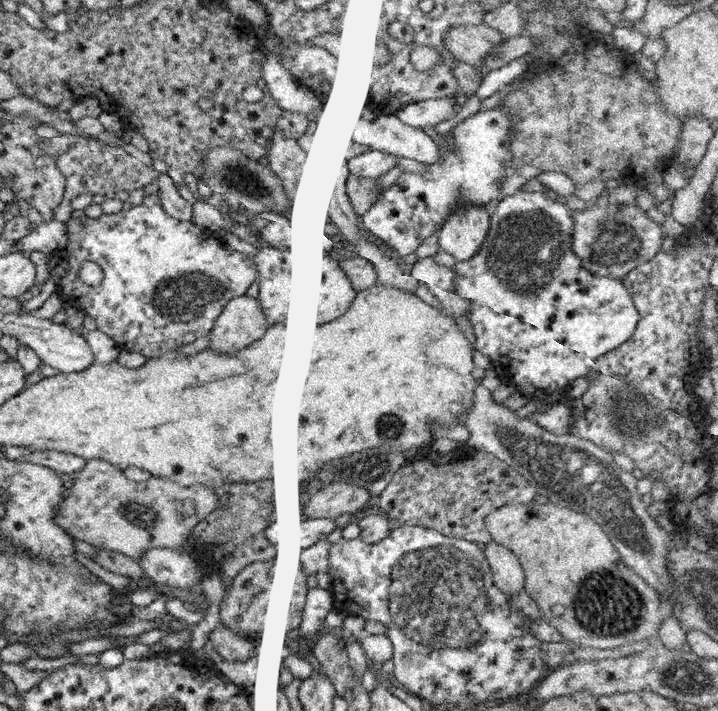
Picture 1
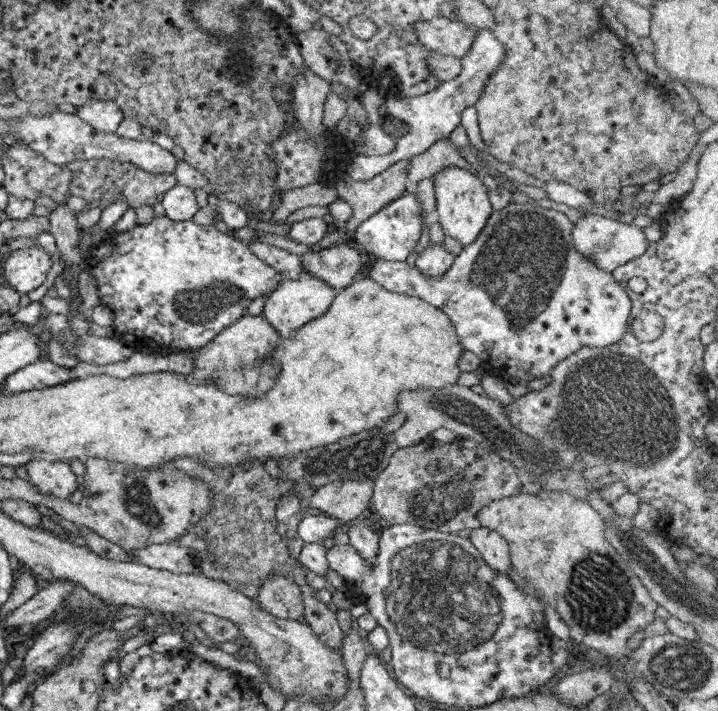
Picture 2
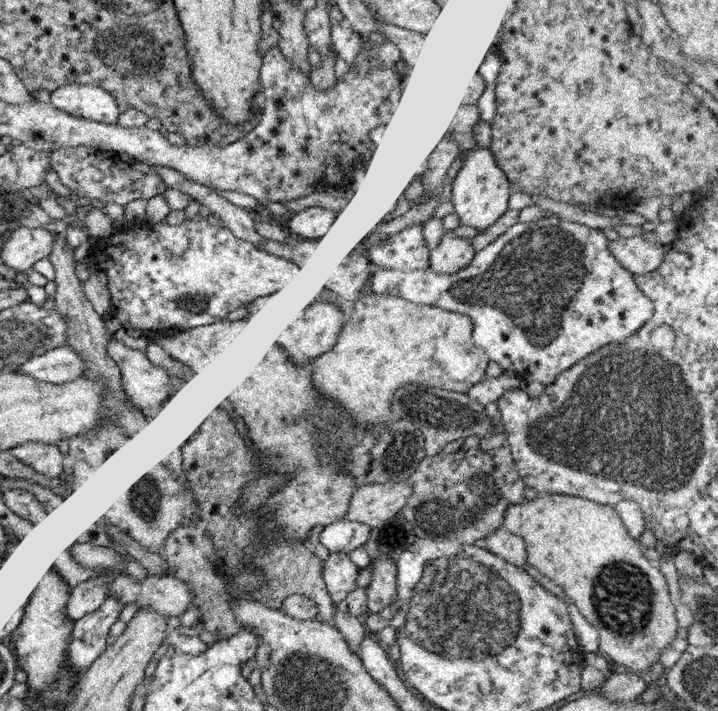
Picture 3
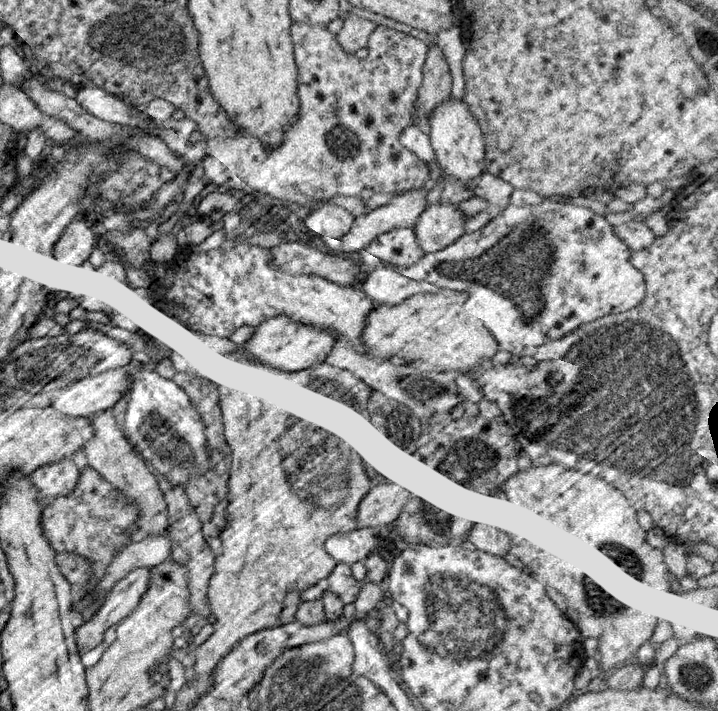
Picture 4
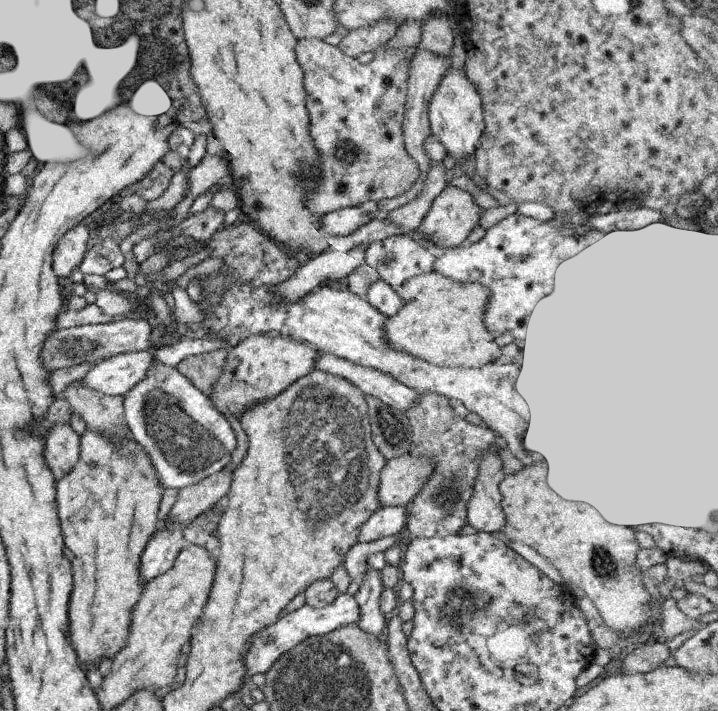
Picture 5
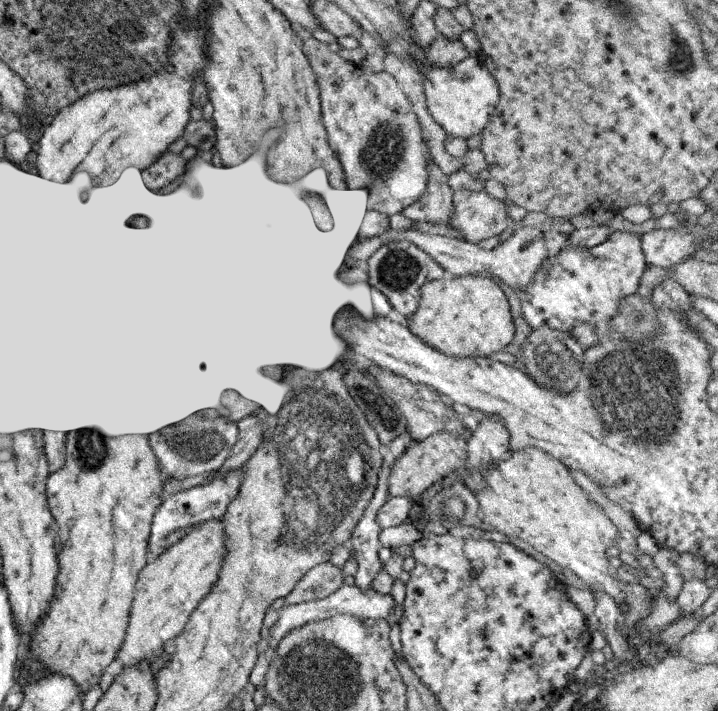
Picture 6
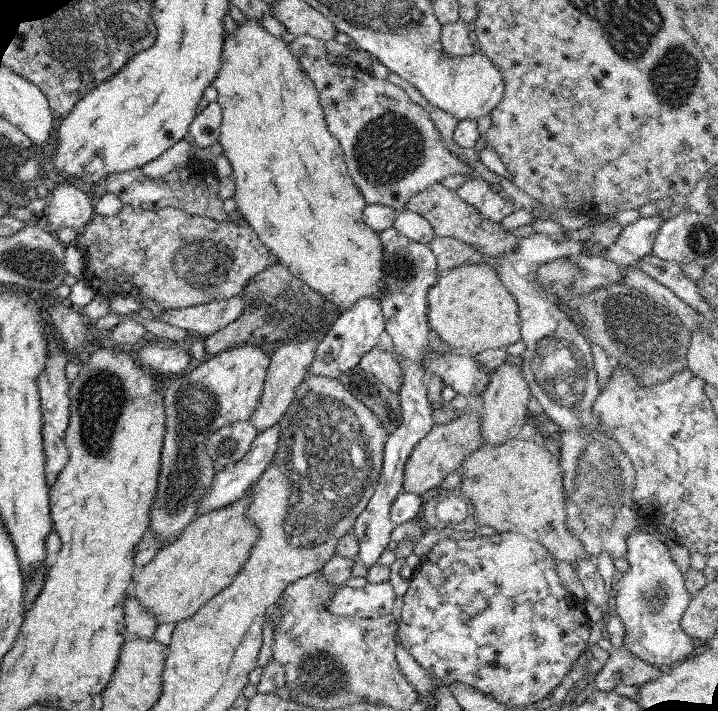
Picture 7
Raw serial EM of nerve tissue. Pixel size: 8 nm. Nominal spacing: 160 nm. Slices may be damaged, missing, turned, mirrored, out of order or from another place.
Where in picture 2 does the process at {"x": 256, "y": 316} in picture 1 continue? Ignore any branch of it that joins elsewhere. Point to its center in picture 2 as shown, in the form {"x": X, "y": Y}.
{"x": 238, "y": 363}

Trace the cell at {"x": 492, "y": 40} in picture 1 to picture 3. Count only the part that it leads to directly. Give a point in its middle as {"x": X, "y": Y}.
{"x": 399, "y": 6}

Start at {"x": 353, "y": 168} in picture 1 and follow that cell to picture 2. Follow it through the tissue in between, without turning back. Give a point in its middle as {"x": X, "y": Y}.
{"x": 434, "y": 116}

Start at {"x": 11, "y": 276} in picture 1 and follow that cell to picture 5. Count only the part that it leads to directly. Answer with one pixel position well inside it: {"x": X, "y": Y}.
{"x": 71, "y": 249}

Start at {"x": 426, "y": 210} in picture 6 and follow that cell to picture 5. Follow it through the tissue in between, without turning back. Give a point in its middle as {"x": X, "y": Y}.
{"x": 426, "y": 68}

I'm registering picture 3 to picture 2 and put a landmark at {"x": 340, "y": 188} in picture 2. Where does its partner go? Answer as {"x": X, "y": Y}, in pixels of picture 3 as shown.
{"x": 326, "y": 177}

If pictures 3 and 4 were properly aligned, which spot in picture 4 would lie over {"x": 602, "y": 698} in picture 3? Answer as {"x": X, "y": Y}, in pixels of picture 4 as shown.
{"x": 588, "y": 701}

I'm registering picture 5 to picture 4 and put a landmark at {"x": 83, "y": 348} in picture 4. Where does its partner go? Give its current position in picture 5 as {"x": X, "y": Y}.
{"x": 87, "y": 336}

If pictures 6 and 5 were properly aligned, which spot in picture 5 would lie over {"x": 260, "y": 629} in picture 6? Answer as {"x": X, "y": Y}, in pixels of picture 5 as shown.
{"x": 267, "y": 635}

